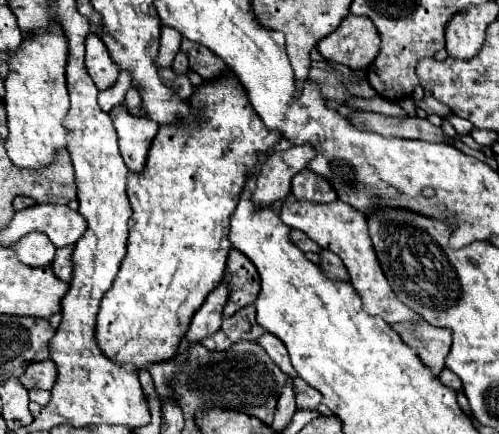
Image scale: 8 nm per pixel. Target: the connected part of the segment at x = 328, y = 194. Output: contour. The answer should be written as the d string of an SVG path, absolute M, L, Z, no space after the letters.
M308 168L292 178L292 194L312 202L332 202L338 198L332 184L326 178L312 174Z

